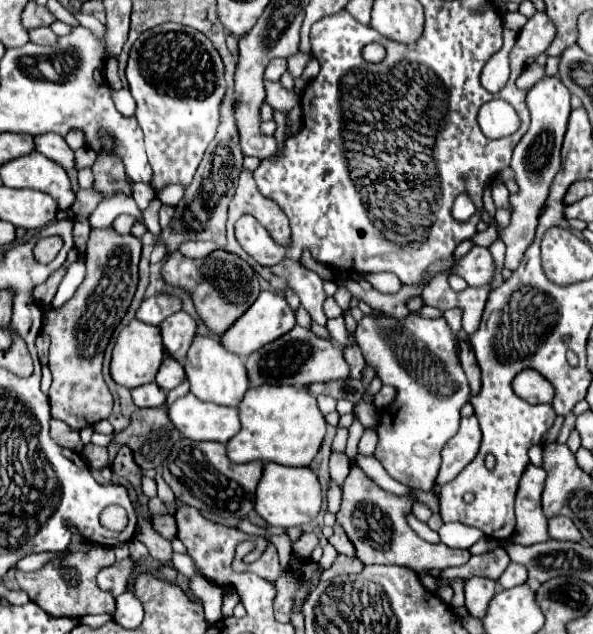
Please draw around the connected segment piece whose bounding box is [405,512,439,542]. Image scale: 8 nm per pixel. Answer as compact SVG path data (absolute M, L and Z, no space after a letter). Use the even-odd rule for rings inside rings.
M409 512L407 516L407 522L409 522L409 526L423 538L423 540L427 540L427 542L439 542L439 534L437 532L433 532L425 522L421 522L421 520L417 520L415 516L413 516L413 512Z

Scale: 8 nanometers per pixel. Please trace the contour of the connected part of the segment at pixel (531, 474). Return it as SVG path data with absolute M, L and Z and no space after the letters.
M529 464L525 474L521 476L517 498L515 498L515 516L517 528L511 540L515 544L537 544L549 540L547 536L547 520L541 510L541 492L545 484L545 470Z

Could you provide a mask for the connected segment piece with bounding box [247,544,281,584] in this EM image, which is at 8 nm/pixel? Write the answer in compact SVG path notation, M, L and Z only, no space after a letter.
M269 544L269 548L265 550L265 554L261 556L261 560L249 564L247 570L249 570L249 572L255 572L255 574L261 576L263 580L271 580L271 584L275 584L277 578L281 576L281 566L279 566L279 558L277 558L275 546Z

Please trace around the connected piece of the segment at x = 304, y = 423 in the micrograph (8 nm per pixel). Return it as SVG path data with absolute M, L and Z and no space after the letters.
M263 384L249 388L239 404L241 430L227 442L227 456L233 462L275 462L283 466L309 466L317 456L327 422L317 406L315 396L297 386Z

